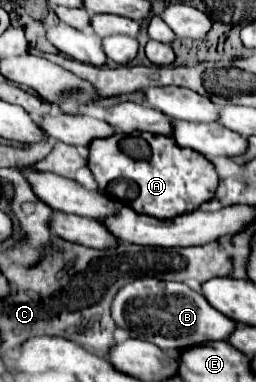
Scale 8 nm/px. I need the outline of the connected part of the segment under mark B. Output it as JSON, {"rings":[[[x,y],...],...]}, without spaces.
{"rings":[[[154,277],[134,279],[124,285],[112,301],[112,319],[116,327],[128,331],[130,337],[154,343],[164,351],[182,351],[208,341],[224,341],[228,333],[232,333],[232,325],[236,325],[232,319],[212,309],[212,305],[188,285],[158,281]]]}

